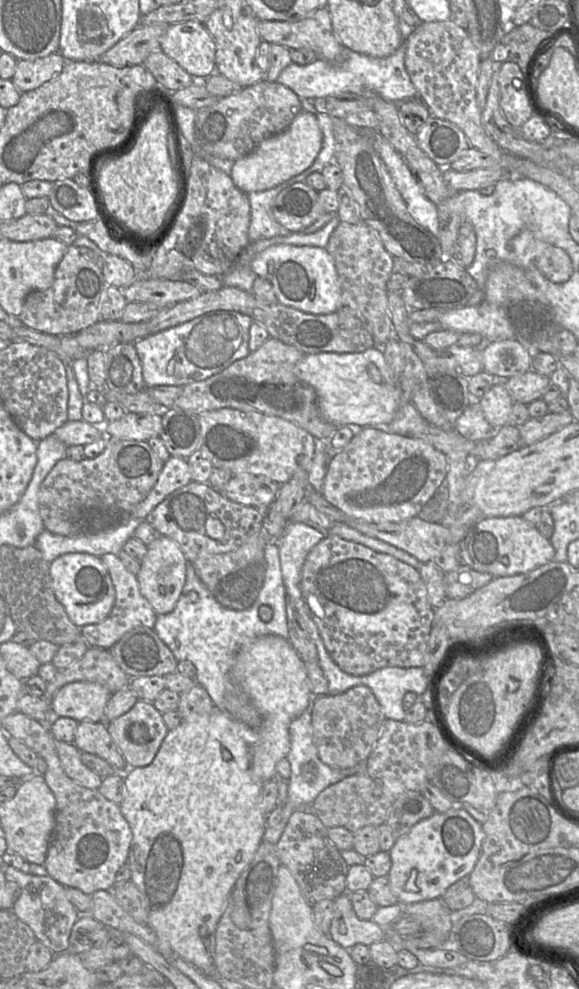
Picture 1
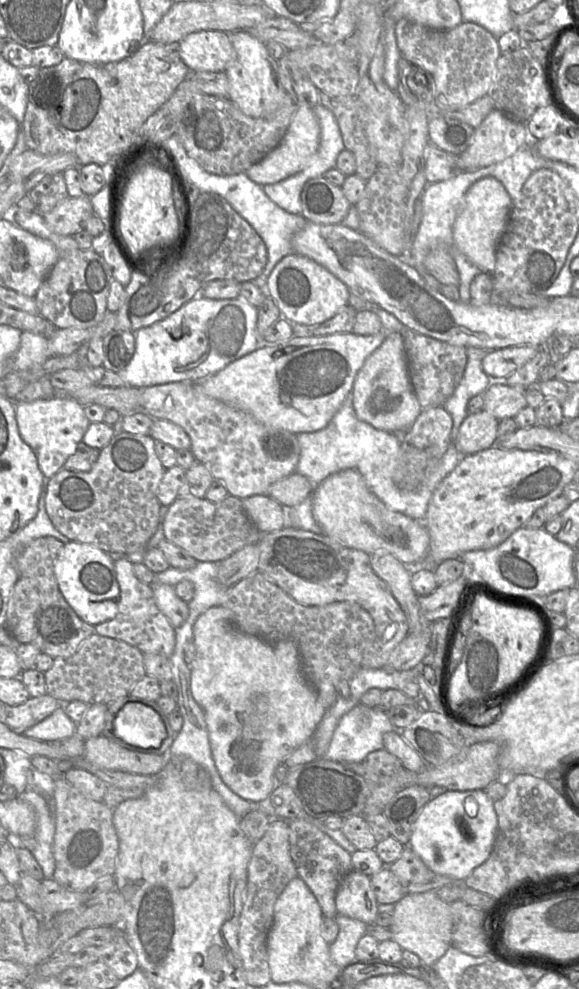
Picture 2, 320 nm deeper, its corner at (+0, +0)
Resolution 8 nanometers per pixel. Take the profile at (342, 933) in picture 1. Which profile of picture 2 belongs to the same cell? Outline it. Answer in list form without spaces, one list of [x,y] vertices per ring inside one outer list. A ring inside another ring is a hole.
[[[352,870],[342,879],[335,896],[338,915],[374,924],[378,901],[371,886],[371,878]]]

